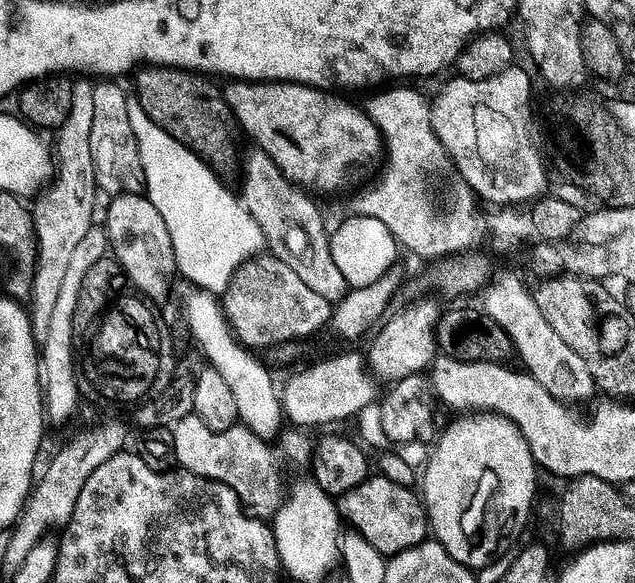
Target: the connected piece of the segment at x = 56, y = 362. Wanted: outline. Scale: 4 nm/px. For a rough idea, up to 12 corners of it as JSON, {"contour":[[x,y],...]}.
{"contour":[[95,225],[74,250],[39,382],[45,415],[67,423],[79,407],[77,297],[85,273],[109,255]]}

